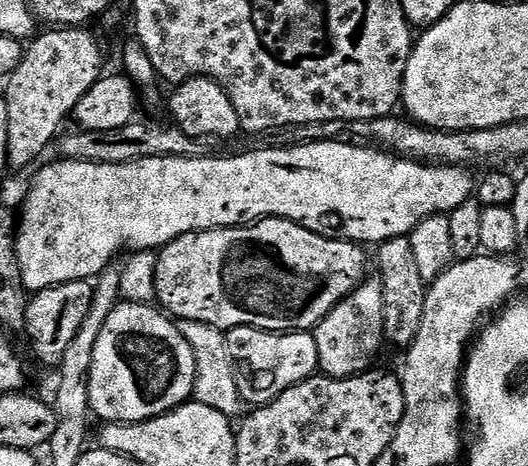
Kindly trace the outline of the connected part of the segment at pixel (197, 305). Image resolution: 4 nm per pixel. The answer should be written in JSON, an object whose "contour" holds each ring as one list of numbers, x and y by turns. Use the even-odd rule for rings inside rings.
{"contour":[[277,216,239,228,208,228,205,232,182,234,159,249,155,303,177,321,202,322,221,330,260,328,263,332,312,332,334,306,364,283,370,256,363,251,367,252,359,243,327,240,322,234]]}

